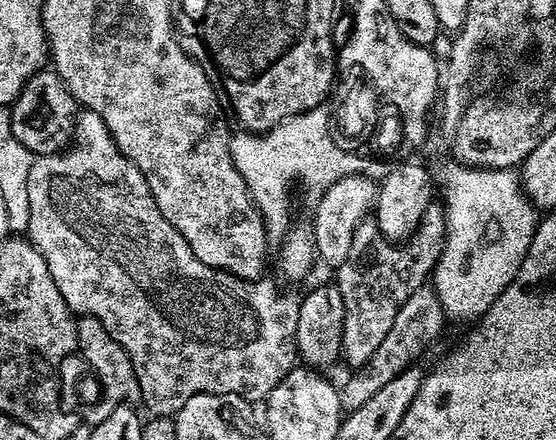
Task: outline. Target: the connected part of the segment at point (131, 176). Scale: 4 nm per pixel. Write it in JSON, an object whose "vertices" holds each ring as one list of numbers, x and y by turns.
{"vertices":[[84,110,76,117,76,131,74,133,74,146,69,147,63,152,52,152,49,156,37,155,30,166,30,178,26,178,26,194,30,194,30,222,26,233,27,239,31,240,32,245,46,258,46,266,50,266,50,274,62,294,62,298,68,304,73,313,80,316,93,316,110,330,114,342,126,350,130,362,136,371,138,386,140,387,140,400,149,408,152,416,170,416,175,417,176,411,194,394,203,392,213,392,214,394,238,394,244,400,249,402,263,401,278,386,282,378,291,372,297,363,296,355,296,327,298,326,298,310,300,309,300,300,297,297,283,296,276,289,276,284,269,278,258,280,239,280,236,276,231,276,228,272,223,272,217,268,211,268,202,263,190,250,190,246,162,218,154,198,150,194,150,186,146,186,146,178,118,150,110,130,106,130,106,122,98,118,98,114]]}

